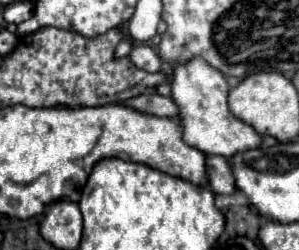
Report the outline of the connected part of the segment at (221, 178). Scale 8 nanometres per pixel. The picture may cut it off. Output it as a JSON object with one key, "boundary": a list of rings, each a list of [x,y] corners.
{"boundary":[[[206,156],[206,176],[214,194],[232,194],[236,190],[230,164],[222,156]]]}

